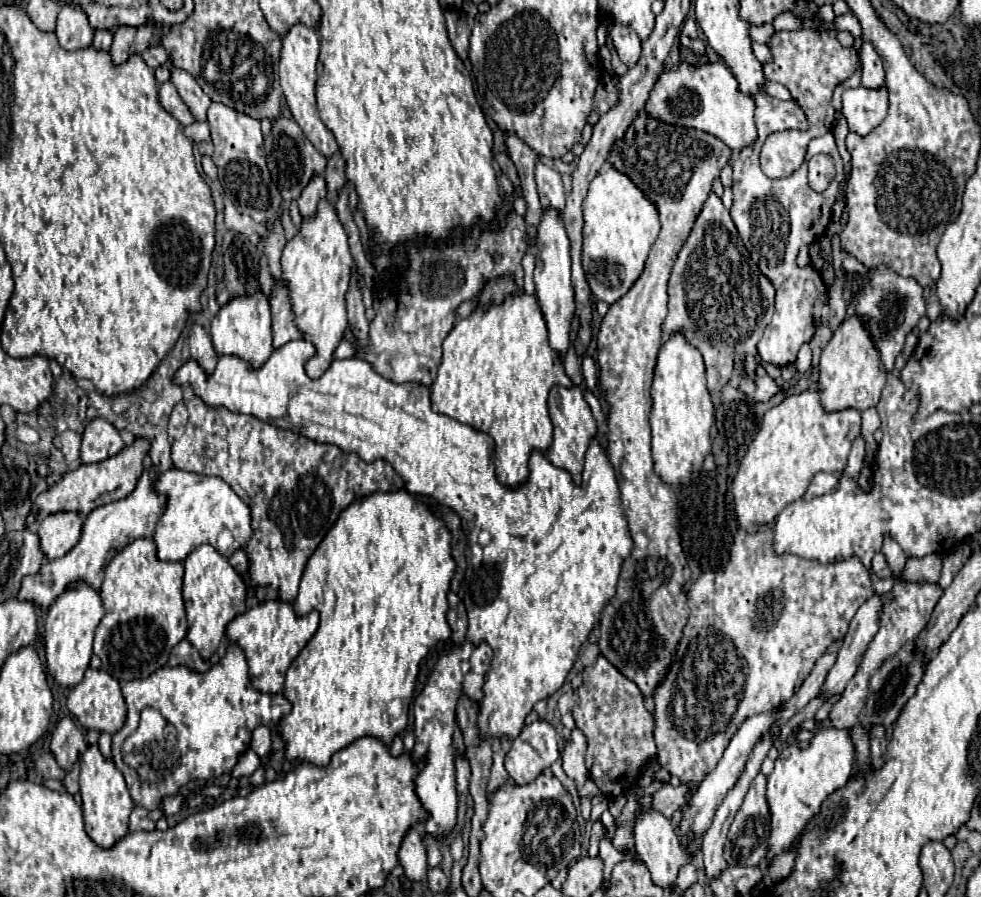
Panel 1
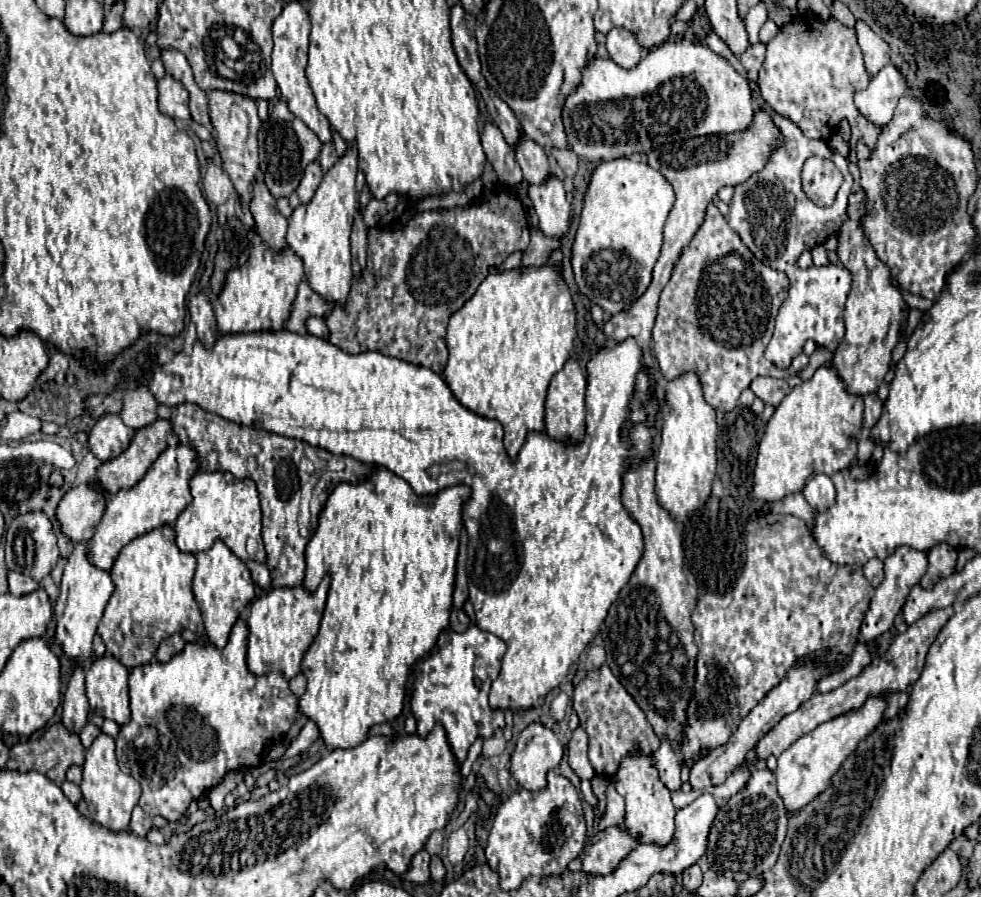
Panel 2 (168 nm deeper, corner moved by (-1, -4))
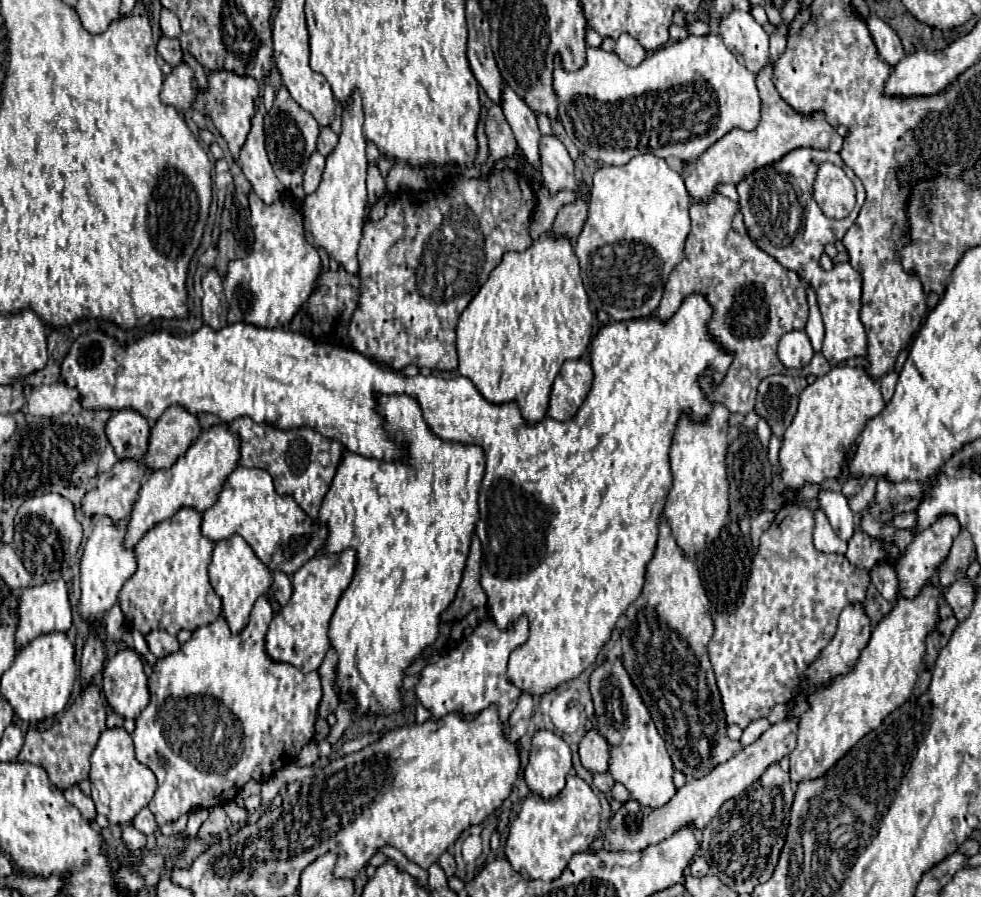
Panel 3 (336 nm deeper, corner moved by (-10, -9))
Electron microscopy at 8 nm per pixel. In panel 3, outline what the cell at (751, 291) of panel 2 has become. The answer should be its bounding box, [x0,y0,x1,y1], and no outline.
[657,194,831,414]

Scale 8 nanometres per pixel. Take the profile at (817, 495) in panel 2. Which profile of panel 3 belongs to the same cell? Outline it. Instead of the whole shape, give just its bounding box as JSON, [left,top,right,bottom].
[819,490,855,542]

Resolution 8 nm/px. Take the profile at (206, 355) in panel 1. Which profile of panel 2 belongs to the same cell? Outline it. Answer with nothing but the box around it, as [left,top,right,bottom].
[188,293,218,347]

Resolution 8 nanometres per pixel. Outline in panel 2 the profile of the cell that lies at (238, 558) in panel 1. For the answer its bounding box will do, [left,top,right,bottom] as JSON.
[246,561,272,589]

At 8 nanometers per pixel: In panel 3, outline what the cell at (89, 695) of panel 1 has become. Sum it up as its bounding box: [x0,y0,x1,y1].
[103,650,149,718]

